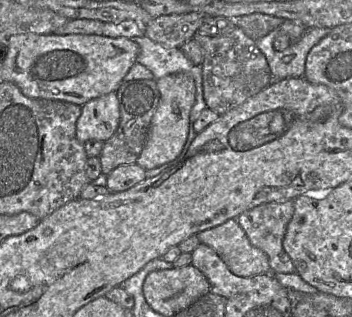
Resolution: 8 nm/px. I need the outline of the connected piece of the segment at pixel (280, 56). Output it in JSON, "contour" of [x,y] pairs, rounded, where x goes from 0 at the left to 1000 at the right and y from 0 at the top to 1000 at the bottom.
{"contour":[[[929,85],[872,88],[858,117],[807,161],[787,161],[776,148],[784,98],[761,104],[724,132],[761,196],[778,256],[793,256],[861,243],[872,174],[938,101],[940,91]]]}

